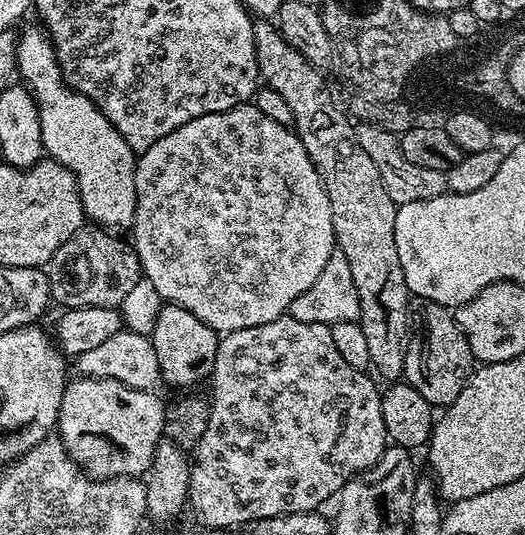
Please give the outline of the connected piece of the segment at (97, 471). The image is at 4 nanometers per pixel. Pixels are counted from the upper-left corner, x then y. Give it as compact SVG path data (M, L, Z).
M71 378L60 401L57 434L67 451L91 476L100 479L145 476L154 460L156 445L164 437L166 429L168 407L167 404L162 404L158 397L155 392L141 391L115 379Z

